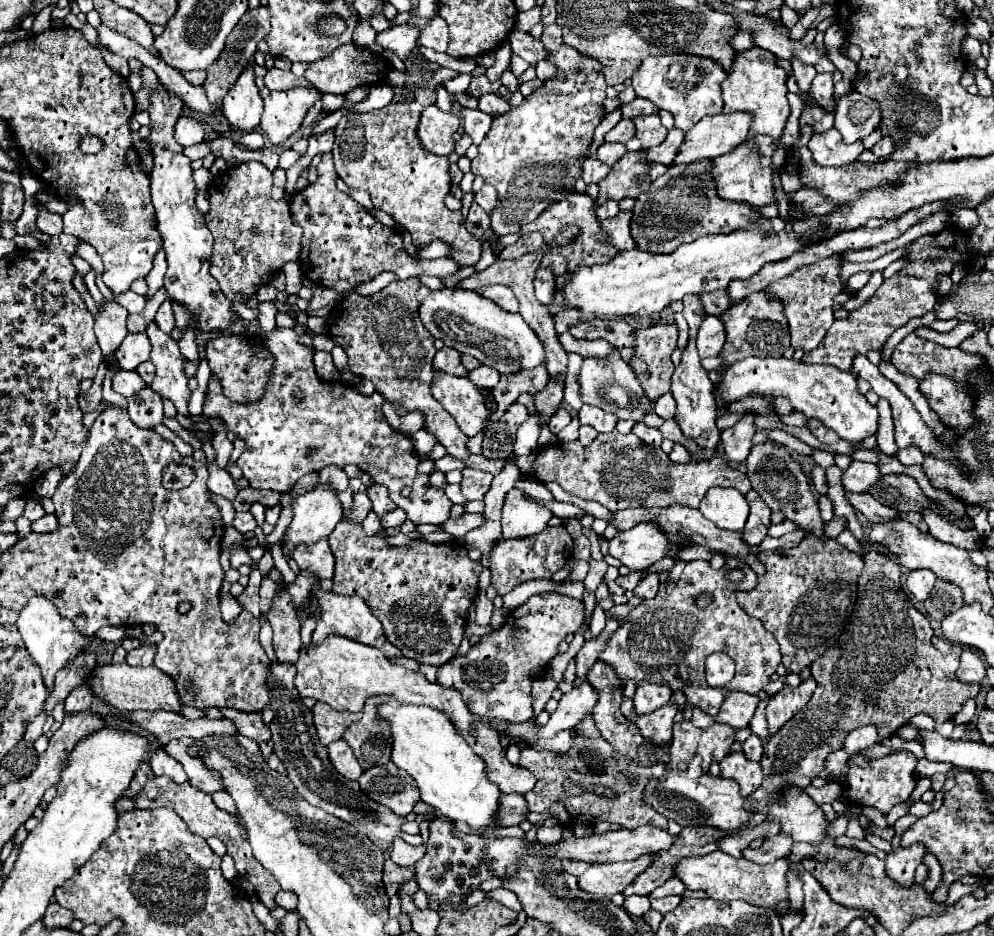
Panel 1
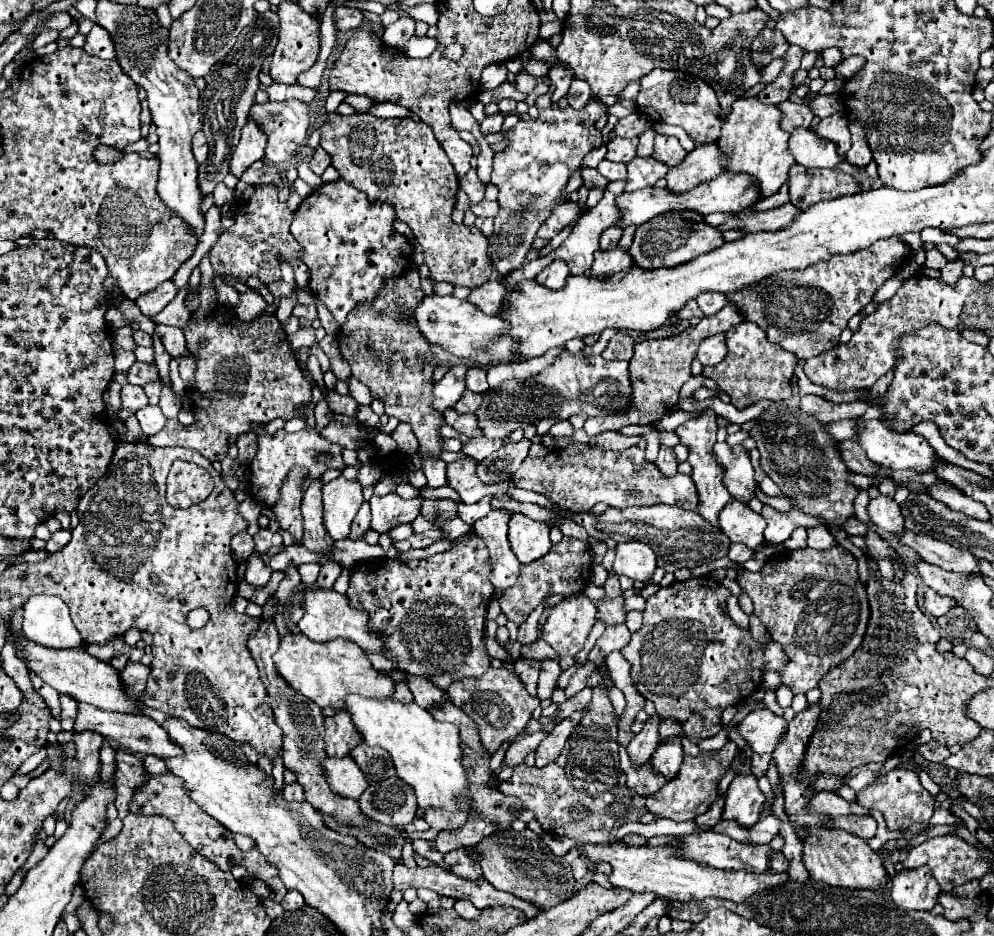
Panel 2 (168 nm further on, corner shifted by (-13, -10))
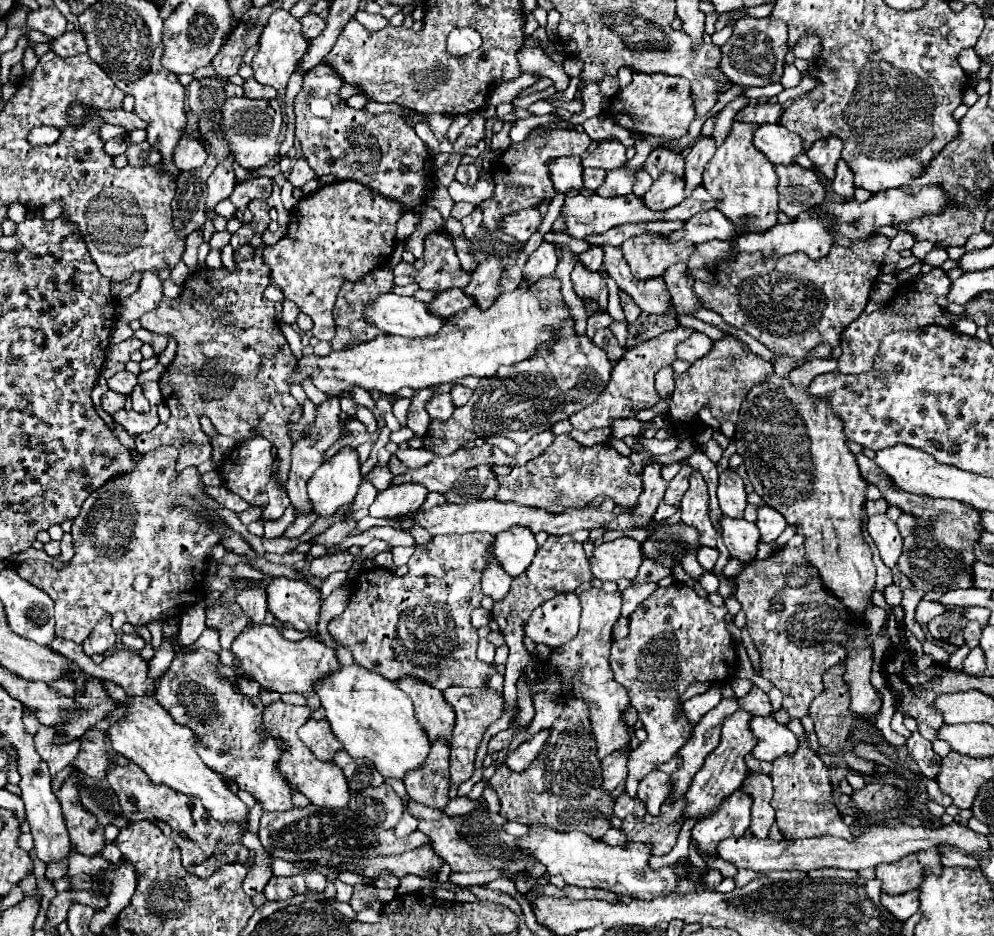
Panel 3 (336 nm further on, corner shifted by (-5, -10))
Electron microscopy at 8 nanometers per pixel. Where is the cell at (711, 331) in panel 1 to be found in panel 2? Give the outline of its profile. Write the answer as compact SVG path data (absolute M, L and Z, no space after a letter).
M713 334L709 338L705 338L699 344L697 350L697 358L703 366L713 366L719 364L727 354L727 346L725 346L725 334Z

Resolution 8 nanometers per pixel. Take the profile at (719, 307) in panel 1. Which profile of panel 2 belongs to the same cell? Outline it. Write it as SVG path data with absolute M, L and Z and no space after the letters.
M703 292L697 296L697 304L705 316L711 316L711 314L717 314L727 304L727 298L725 294L719 294L719 292Z

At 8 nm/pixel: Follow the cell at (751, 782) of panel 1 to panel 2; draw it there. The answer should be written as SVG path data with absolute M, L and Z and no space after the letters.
M753 774L735 776L727 788L721 820L733 820L741 828L751 828L761 816L763 802L765 796L761 794L757 786L757 778Z

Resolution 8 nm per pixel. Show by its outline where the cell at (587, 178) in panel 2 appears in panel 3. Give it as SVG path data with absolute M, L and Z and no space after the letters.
M567 156L557 158L549 164L551 180L557 192L567 194L569 190L581 190L583 188L583 164L579 156Z

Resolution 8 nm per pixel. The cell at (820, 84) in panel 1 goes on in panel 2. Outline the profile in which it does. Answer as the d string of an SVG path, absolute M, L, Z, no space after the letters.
M837 112L829 118L823 118L819 122L819 126L815 128L815 134L819 138L833 142L837 146L839 156L845 156L847 150L851 148L851 134L849 134L849 128L847 128L847 118L843 118L841 112Z

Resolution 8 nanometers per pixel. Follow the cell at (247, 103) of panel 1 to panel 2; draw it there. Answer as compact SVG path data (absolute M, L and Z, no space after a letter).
M251 120L247 122L247 126L243 128L241 134L241 142L237 144L233 158L229 162L229 172L237 178L241 178L241 174L255 162L255 160L263 160L263 150L265 150L267 138L263 132L259 132L259 126L255 126Z

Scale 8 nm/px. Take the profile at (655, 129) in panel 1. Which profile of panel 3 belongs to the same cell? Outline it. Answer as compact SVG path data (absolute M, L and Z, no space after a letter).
M655 148L655 150L649 154L649 158L645 160L643 170L645 170L653 180L657 180L657 176L659 176L661 172L665 172L665 170L683 176L683 164L685 164L683 154L677 154L677 152L667 150L667 148Z

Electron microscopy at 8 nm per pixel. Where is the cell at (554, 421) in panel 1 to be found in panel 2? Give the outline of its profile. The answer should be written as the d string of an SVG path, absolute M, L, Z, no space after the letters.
M727 304L717 314L705 316L697 326L689 326L687 330L683 330L677 336L661 338L661 340L645 340L645 342L635 344L635 354L629 362L629 378L631 378L631 384L633 384L631 406L623 414L611 414L607 418L587 418L583 430L589 436L597 436L597 434L607 432L607 430L619 432L627 424L645 426L645 424L657 422L663 414L673 410L673 406L679 400L679 388L691 378L691 362L695 358L695 350L697 350L699 342L707 336L711 336L711 334L727 332L729 328L733 328L739 322L743 322L743 316L735 310L735 306Z

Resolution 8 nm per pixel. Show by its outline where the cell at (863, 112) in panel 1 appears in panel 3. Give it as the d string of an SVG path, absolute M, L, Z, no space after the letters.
M839 160L839 164L837 164L835 180L833 180L833 190L835 190L837 194L841 194L843 198L851 198L853 192L855 192L851 168L849 168L847 162L843 162L843 160Z

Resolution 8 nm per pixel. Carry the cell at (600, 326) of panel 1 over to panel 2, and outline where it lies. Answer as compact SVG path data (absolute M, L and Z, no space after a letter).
M619 330L611 340L609 340L609 344L607 344L607 348L603 350L603 358L607 358L607 360L631 360L631 356L633 356L633 338L627 334L627 332L623 332L623 330Z

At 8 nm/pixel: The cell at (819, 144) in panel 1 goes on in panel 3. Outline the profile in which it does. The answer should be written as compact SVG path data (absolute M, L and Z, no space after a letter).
M781 124L759 126L759 130L755 130L753 142L773 164L791 166L795 164L797 156L805 154L803 140Z

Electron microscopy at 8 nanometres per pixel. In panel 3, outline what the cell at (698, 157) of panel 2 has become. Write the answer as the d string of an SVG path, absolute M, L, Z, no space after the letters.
M661 174L647 194L643 194L643 200L653 210L667 210L683 202L685 198L685 178L673 176L673 174Z

